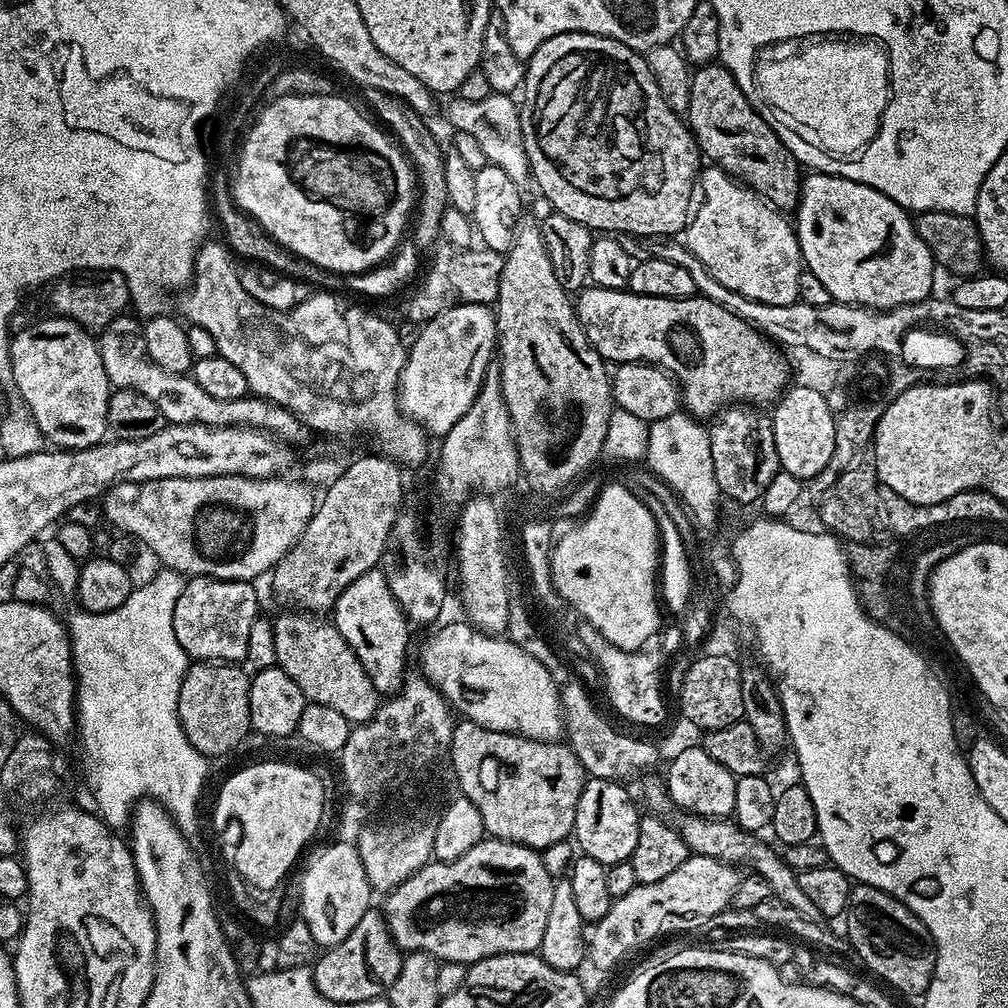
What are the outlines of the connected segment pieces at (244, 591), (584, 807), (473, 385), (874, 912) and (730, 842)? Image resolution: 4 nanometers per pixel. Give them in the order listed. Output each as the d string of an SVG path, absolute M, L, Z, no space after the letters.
M198 576L187 581L174 606L175 637L186 655L196 662L240 664L248 659L250 625L258 615L255 583L247 580L214 580Z
M589 779L578 798L574 840L579 851L585 856L594 858L594 862L623 864L631 861L634 846L638 846L638 826L642 815L636 809L632 796L625 785L618 780Z
M459 304L435 316L417 332L400 372L400 410L421 424L425 432L442 438L470 410L482 378L497 355L496 313L487 304Z
M869 884L853 887L848 896L847 920L848 940L861 962L873 972L871 975L881 976L889 989L897 988L904 996L923 997L936 969L936 943L924 923L905 904L898 902L898 898Z
M680 814L680 817L674 820L674 827L680 832L682 842L686 842L689 853L726 860L733 866L756 864L755 875L763 877L769 883L775 899L786 902L786 906L798 910L798 914L802 914L802 918L807 918L810 922L825 923L826 917L822 914L822 910L818 910L818 906L814 906L814 902L810 902L810 898L806 898L802 886L798 886L796 881L797 873L793 872L790 866L786 866L783 855L779 851L775 852L774 849L767 848L764 844L759 844L753 833L741 831L731 819Z

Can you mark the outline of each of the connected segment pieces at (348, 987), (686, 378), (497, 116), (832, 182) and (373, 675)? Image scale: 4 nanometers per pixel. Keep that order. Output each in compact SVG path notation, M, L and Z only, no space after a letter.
M370 910L362 914L358 926L350 930L346 939L319 953L312 968L312 977L323 996L350 1006L354 1002L381 999L394 978L398 978L403 961L402 949L390 934L383 911Z
M588 286L575 297L574 307L592 349L605 362L653 364L661 368L676 381L683 411L693 418L715 417L721 408L733 404L771 405L789 387L790 369L785 353L757 328L751 328L742 318L730 314L730 310L710 302L705 296L697 294L681 300L650 298L627 290Z
M456 94L449 99L452 101L445 106L444 112L456 132L471 134L478 141L478 146L482 146L482 154L486 154L490 164L497 164L502 170L506 170L507 176L515 184L524 186L527 185L526 182L529 183L530 169L522 134L520 108L517 101L515 104L512 99L508 94L493 94L482 98L482 102L466 102Z
M809 171L800 181L800 203L796 205L794 215L796 215L796 220L794 216L794 227L800 243L803 263L806 265L807 271L812 272L814 278L819 278L822 281L822 286L826 286L826 290L830 290L833 301L842 304L859 304L862 308L875 308L877 310L887 310L907 304L924 304L927 301L927 296L932 292L932 268L934 269L932 255L926 242L922 242L922 238L916 233L913 217L902 206L898 206L890 198L886 198L886 194L882 194L862 182L854 182L850 178L831 176L825 172Z
M379 567L371 568L362 578L354 578L346 590L338 598L335 608L330 613L331 623L335 624L338 634L346 638L350 650L358 654L358 662L362 662L362 670L370 674L370 682L374 682L377 692L381 694L391 694L398 691L404 684L406 669L404 663L408 660L408 628L410 621L406 617L394 594L391 593L390 586Z

